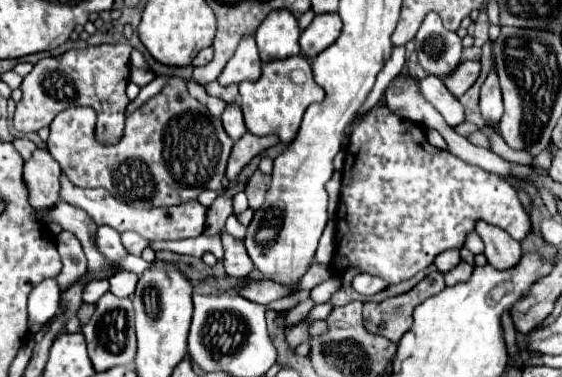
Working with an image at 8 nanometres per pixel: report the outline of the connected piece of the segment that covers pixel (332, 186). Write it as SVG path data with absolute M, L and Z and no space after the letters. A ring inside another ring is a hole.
M335 171L332 179L326 184L326 190L329 195L329 204L327 208L329 219L334 219L339 204L339 195L342 182L342 173Z

